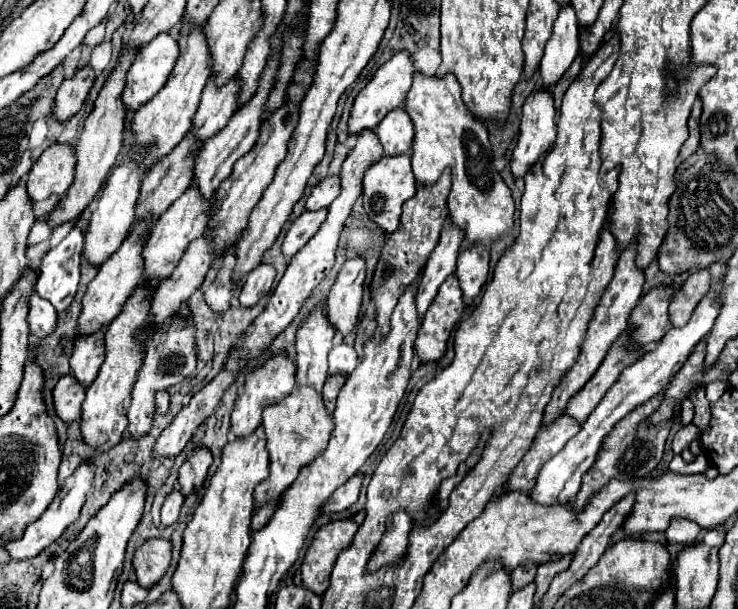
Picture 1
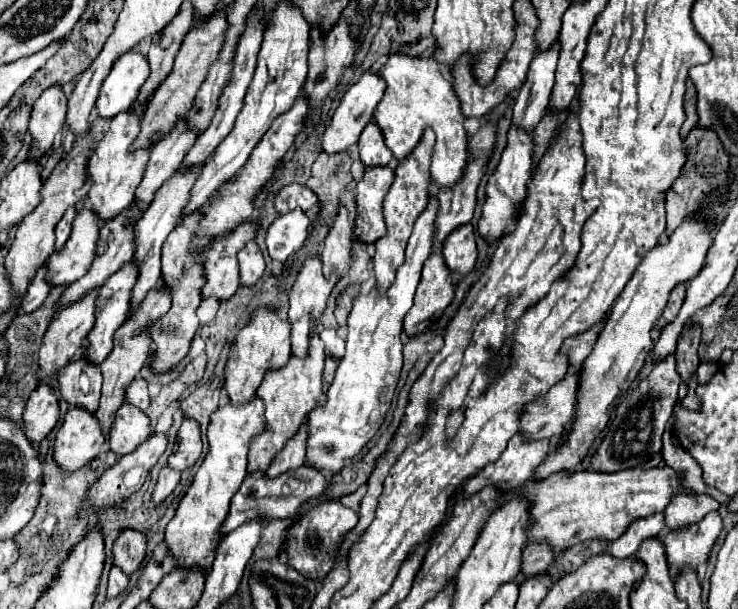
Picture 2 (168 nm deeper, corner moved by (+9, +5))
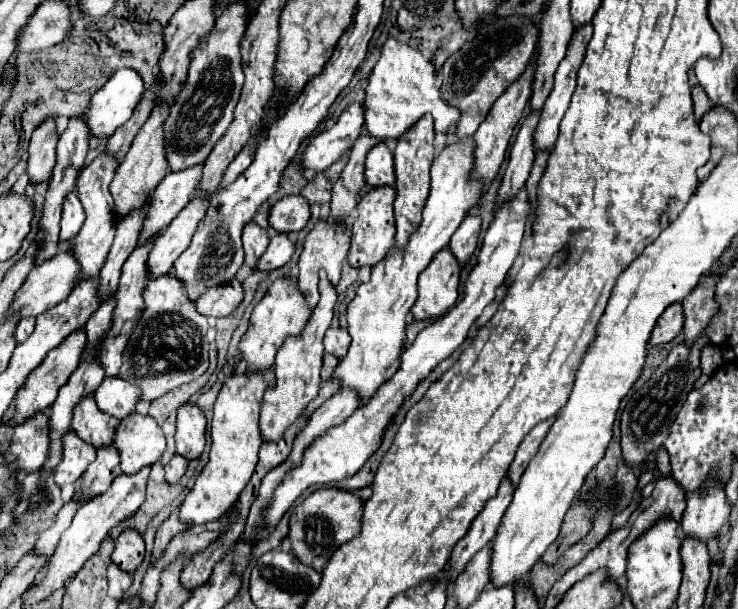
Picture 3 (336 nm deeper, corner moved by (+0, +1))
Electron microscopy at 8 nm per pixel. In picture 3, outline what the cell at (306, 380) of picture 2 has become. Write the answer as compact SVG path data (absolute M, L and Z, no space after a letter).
M321 270L319 272L319 294L321 300L315 306L309 322L301 330L299 336L287 336L283 346L279 348L279 354L275 356L275 386L265 390L265 398L261 404L261 434L263 440L279 440L287 426L291 426L303 412L303 408L317 396L319 384L321 384L321 364L323 364L323 336L331 324L333 318L333 308L337 302L337 292L331 286L327 274Z

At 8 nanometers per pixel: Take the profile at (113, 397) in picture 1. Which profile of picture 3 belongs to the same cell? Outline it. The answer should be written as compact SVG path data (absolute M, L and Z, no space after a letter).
M67 432L67 436L63 436L63 460L55 470L55 484L65 486L77 482L93 460L95 448L85 444L75 432Z

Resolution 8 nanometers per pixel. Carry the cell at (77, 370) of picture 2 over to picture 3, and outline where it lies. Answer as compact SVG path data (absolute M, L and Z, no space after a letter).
M87 396L87 400L81 400L79 408L75 408L73 430L77 436L83 436L83 440L95 448L109 446L113 442L117 426L119 426L119 420L113 416L107 416L105 412L99 412L91 396Z

